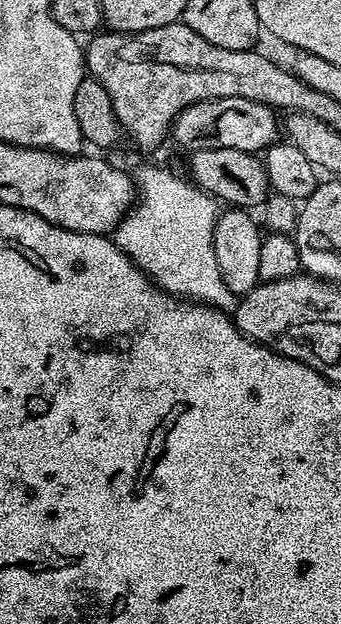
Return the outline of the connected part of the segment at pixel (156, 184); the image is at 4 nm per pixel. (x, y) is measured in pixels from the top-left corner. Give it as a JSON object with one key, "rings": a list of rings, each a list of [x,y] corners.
{"rings":[[[164,167],[142,168],[135,172],[134,183],[138,188],[138,202],[114,232],[114,241],[122,253],[131,257],[133,263],[169,295],[231,312],[234,296],[222,281],[212,240],[218,216],[217,200],[191,182],[180,181]]]}

